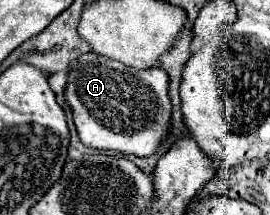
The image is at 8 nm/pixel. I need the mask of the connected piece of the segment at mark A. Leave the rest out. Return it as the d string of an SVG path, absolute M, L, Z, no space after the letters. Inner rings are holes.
M93 51L81 55L69 69L65 87L65 99L71 105L81 143L119 155L149 157L155 153L171 125L167 85L169 77L159 67L139 71Z

